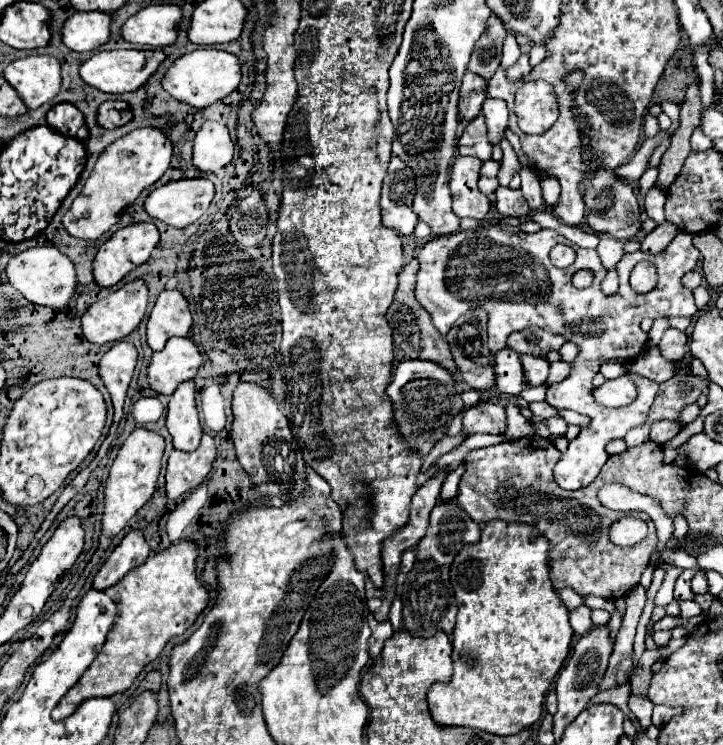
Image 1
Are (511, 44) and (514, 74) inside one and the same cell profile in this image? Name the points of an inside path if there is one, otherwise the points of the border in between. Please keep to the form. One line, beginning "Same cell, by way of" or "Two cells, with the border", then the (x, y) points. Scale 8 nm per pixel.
Two cells, with the border (506, 69), (510, 68), (522, 54)

